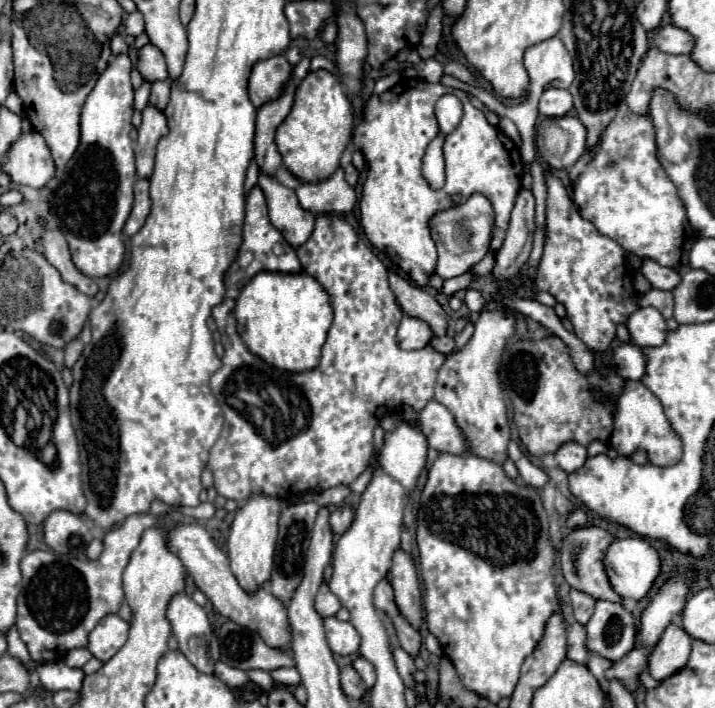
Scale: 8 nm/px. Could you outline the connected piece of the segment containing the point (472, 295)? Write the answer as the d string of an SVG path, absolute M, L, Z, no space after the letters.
M467 288L464 304L469 308L469 310L480 312L484 308L485 301L479 291Z

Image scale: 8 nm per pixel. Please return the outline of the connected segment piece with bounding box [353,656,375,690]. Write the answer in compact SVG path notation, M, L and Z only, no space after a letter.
M359 656L359 658L353 662L353 668L359 672L359 676L367 682L367 686L369 686L369 690L371 690L373 682L375 682L375 670L373 670L373 666L371 666L365 658Z

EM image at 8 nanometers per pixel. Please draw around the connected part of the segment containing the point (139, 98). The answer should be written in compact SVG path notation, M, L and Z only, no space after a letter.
M145 80L141 84L141 88L135 92L135 110L143 110L149 102L149 90L151 90L151 84Z

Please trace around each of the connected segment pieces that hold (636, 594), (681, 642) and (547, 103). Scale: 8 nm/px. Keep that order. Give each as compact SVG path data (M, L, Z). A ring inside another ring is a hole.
M641 536L613 540L605 552L605 572L609 576L609 582L613 590L619 596L629 596L633 600L641 600L653 586L657 574L659 574L659 556L657 550Z
M669 624L649 656L649 674L661 682L679 672L689 660L691 644L693 638L681 626Z
M547 88L539 100L539 112L547 118L561 118L573 108L573 98L567 90Z

